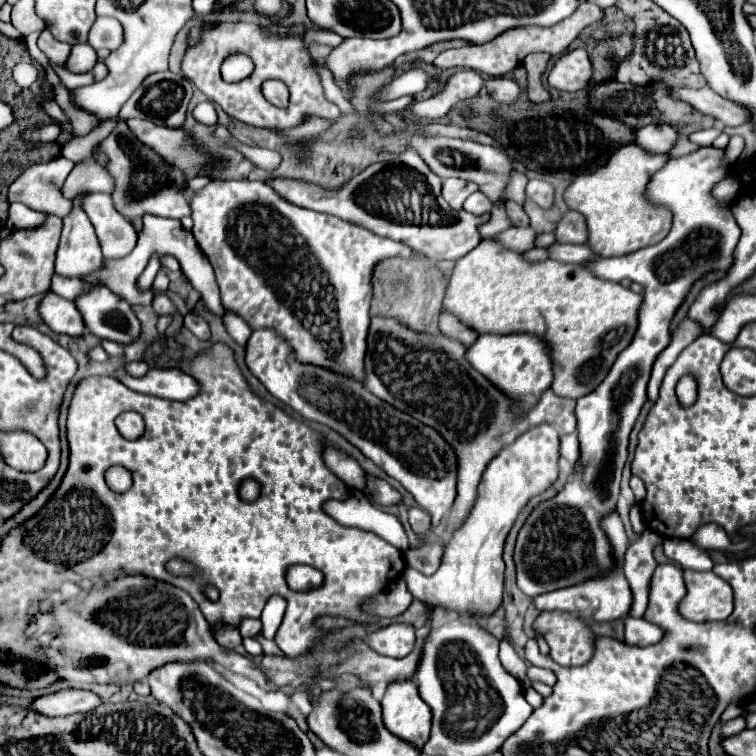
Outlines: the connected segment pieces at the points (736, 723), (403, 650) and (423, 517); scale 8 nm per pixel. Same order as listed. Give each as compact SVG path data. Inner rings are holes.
M737 716L737 718L721 724L721 734L723 736L733 736L733 734L739 734L743 728L745 728L745 720L741 716Z
M389 624L373 630L367 644L383 656L405 658L413 652L415 640L415 628L411 624Z
M411 506L409 508L409 520L411 520L411 528L417 534L423 534L431 526L431 516L425 510L417 508L417 506Z

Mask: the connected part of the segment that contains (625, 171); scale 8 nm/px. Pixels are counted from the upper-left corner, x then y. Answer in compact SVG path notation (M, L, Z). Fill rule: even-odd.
M635 144L617 148L597 172L577 176L565 190L563 200L569 210L577 210L587 220L587 244L597 256L623 256L633 250L653 246L663 240L671 228L671 214L665 208L655 208L643 198L645 184L651 174L667 162L665 154L647 154Z

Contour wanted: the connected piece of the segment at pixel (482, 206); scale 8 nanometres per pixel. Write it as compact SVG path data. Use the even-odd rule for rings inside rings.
M473 192L467 200L465 200L465 204L463 204L463 208L469 212L469 214L485 214L485 212L491 212L491 208L493 208L493 202L487 198L487 196L483 196L481 192Z

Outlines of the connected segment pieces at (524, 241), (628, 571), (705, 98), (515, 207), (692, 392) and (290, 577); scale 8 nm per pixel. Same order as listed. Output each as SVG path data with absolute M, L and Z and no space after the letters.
M507 228L507 230L499 232L497 236L491 236L491 240L497 240L497 242L505 244L505 248L513 248L517 252L525 252L525 250L533 248L535 234L537 232L533 228Z
M647 529L641 535L637 544L631 544L624 556L623 571L633 592L633 604L629 616L641 618L646 611L649 600L649 582L657 568L653 558L653 548L661 544L661 536L657 532Z
M705 86L705 88L669 88L669 92L675 100L681 100L681 102L697 108L699 112L719 120L725 126L739 126L739 124L749 122L749 112L745 108L721 98L709 86Z
M509 202L509 204L505 204L505 210L507 210L509 220L511 220L513 226L529 226L528 215L525 214L525 210L519 204Z
M683 376L677 384L677 398L683 406L691 406L697 399L697 382L691 376Z
M293 566L287 572L287 586L295 592L307 592L321 588L323 574L311 566Z

